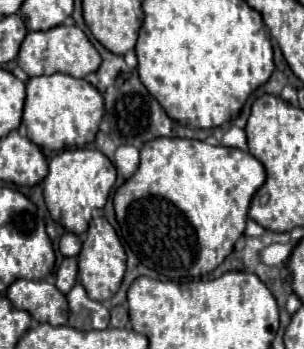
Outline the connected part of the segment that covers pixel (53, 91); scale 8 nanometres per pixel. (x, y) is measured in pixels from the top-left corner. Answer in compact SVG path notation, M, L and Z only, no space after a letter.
M50 74L30 78L26 84L26 106L22 122L28 128L28 138L46 150L82 148L94 142L98 126L104 116L104 98L90 82L68 76Z

